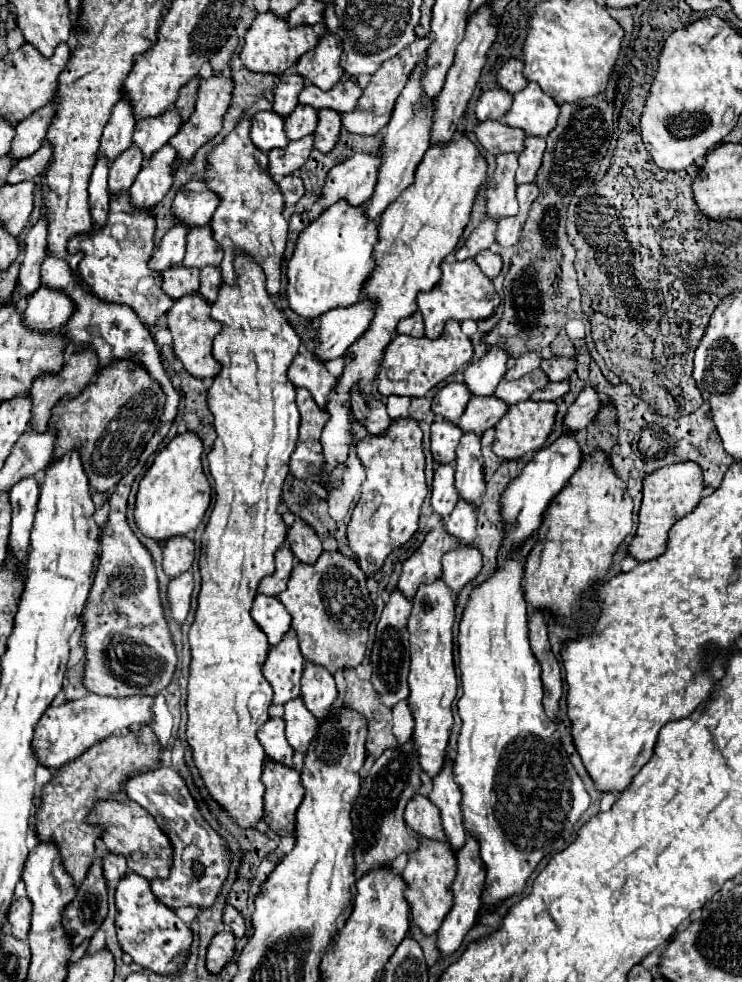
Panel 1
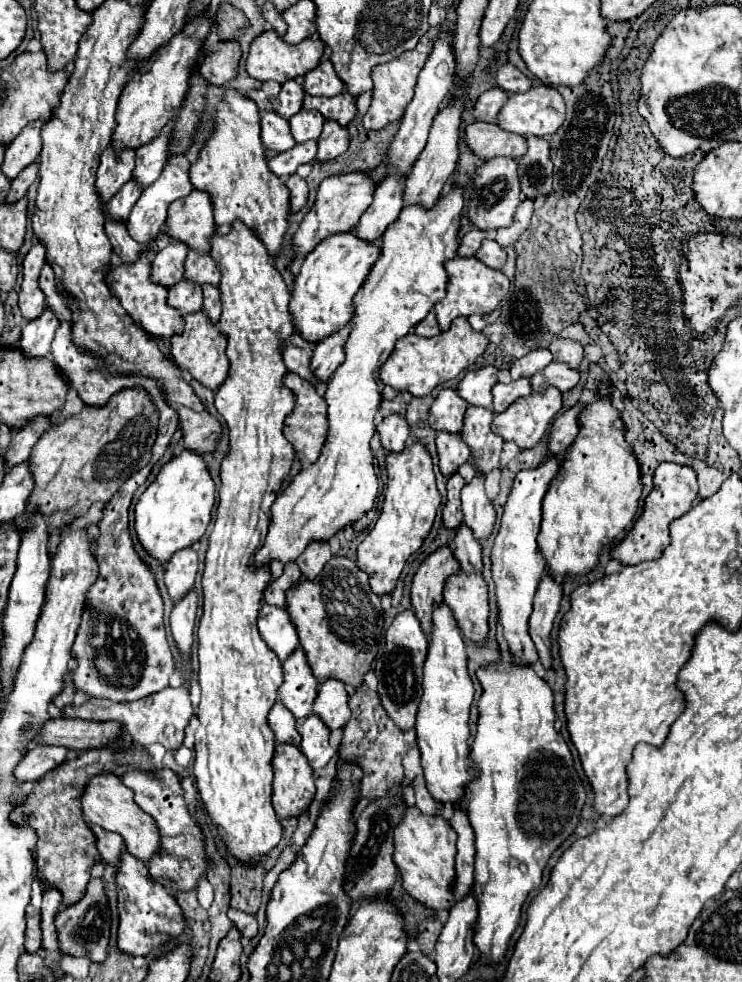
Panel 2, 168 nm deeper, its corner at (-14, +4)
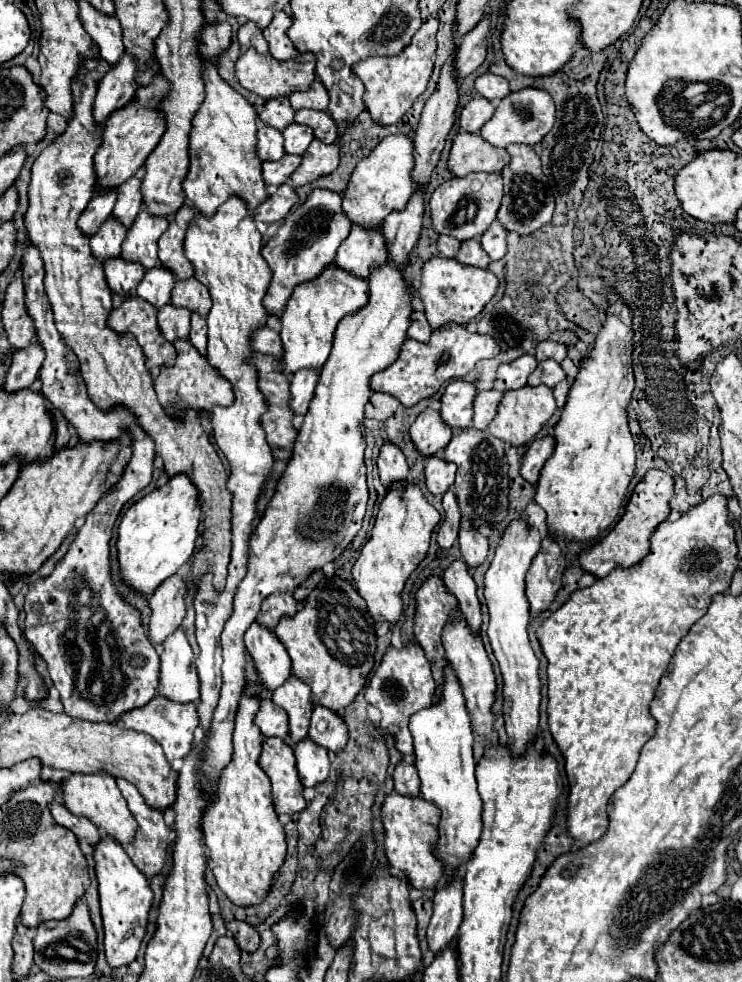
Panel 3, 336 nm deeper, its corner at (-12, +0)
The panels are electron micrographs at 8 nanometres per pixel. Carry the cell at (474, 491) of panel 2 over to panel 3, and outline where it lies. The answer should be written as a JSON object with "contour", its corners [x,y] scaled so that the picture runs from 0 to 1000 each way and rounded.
{"contour":[[[624,537],[619,541],[619,557],[621,557],[621,565],[624,565],[621,569],[629,573],[632,579],[646,577],[659,565],[656,549],[632,537]]]}

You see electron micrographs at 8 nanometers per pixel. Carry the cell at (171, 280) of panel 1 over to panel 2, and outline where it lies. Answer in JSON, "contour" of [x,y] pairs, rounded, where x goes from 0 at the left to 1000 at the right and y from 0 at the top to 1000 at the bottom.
{"contour":[[[244,284],[241,288],[236,288],[236,290],[228,292],[228,304],[225,307],[228,307],[230,313],[241,315],[247,321],[263,319],[263,317],[271,317],[274,296],[260,286]]]}

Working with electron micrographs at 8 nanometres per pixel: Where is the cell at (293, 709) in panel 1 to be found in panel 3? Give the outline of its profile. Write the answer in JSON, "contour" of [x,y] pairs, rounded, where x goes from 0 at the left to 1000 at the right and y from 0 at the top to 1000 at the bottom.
{"contour":[[[406,755],[406,759],[398,759],[398,771],[400,771],[400,785],[408,801],[425,801],[435,797],[443,791],[443,765],[433,763],[430,759],[422,759],[422,755]]]}

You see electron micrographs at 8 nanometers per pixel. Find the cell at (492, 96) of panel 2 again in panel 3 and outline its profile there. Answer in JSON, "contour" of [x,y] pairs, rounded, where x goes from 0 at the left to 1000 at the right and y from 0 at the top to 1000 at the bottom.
{"contour":[[[651,99],[632,101],[632,105],[621,111],[621,117],[619,117],[621,133],[643,135],[648,131],[648,127],[654,123],[659,123],[659,119],[664,117],[664,111],[667,111],[664,105],[662,103],[654,103]]]}

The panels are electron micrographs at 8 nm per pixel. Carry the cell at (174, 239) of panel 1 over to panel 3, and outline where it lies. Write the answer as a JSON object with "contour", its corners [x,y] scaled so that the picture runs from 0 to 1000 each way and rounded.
{"contour":[[[212,270],[212,274],[201,274],[201,278],[195,278],[182,300],[190,302],[193,307],[209,311],[212,315],[217,315],[220,311],[228,309],[233,290],[236,290],[233,282],[228,282],[228,278],[222,278],[222,274],[217,274],[217,270]]]}

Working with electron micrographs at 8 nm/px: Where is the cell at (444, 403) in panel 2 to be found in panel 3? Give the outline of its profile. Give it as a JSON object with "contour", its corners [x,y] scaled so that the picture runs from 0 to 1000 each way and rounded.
{"contour":[[[575,416],[554,433],[551,445],[565,463],[581,465],[600,457],[600,453],[608,449],[608,437],[602,433],[594,433],[594,425],[589,419]]]}

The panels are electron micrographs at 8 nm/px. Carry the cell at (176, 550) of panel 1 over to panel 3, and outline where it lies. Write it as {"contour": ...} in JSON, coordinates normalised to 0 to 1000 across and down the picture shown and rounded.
{"contour":[[[239,586],[228,588],[228,592],[220,592],[212,602],[201,608],[204,618],[204,632],[198,641],[198,649],[206,659],[220,657],[220,653],[241,641],[247,628],[249,628],[249,592]]]}

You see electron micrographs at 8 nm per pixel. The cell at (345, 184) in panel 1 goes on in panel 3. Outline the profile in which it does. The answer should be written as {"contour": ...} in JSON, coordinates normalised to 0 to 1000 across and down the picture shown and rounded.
{"contour":[[[425,192],[411,207],[400,209],[384,221],[381,231],[376,231],[352,254],[352,260],[368,280],[354,302],[354,313],[363,321],[373,323],[400,290],[430,282],[433,276],[449,268],[454,252],[468,243],[470,235],[473,225],[460,217],[460,199],[443,197],[443,192]]]}

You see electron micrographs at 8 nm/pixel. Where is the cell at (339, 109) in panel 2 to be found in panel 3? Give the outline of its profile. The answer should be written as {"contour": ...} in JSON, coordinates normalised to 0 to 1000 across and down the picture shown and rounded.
{"contour":[[[406,111],[398,115],[395,123],[403,127],[419,129],[425,142],[430,142],[435,146],[449,146],[454,142],[454,127],[449,127],[449,121],[438,113]]]}

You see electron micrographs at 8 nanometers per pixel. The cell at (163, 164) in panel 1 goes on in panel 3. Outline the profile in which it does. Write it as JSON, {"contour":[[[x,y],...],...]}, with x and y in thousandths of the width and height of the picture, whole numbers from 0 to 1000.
{"contour":[[[193,213],[166,245],[163,264],[174,268],[190,268],[195,274],[212,272],[212,245],[222,237],[225,229],[228,223],[206,221]]]}

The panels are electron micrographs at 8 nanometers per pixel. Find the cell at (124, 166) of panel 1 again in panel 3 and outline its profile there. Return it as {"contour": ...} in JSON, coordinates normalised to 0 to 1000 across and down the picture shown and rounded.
{"contour":[[[152,221],[142,225],[142,229],[136,229],[136,233],[128,237],[128,241],[123,241],[123,247],[120,247],[125,262],[136,268],[142,268],[144,264],[160,262],[168,237],[171,233],[166,229],[158,229]]]}

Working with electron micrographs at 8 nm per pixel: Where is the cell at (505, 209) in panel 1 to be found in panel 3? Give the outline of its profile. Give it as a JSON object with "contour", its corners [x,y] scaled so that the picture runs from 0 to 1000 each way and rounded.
{"contour":[[[632,176],[629,180],[611,180],[592,188],[578,203],[581,231],[592,239],[608,239],[619,245],[648,241],[670,219],[670,209],[678,201],[678,184],[673,176]]]}

